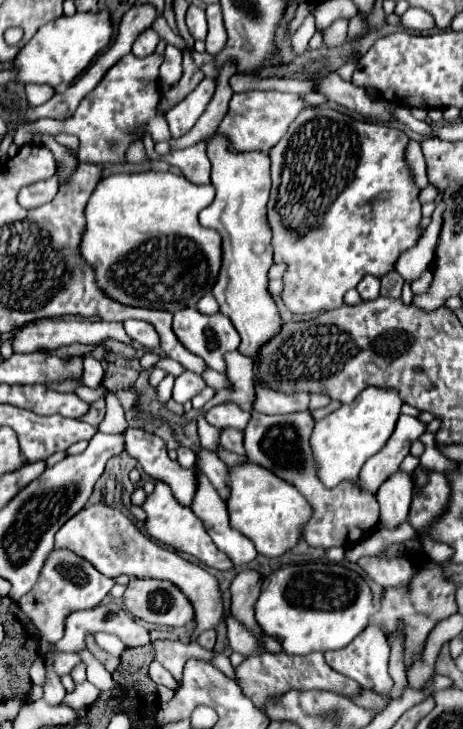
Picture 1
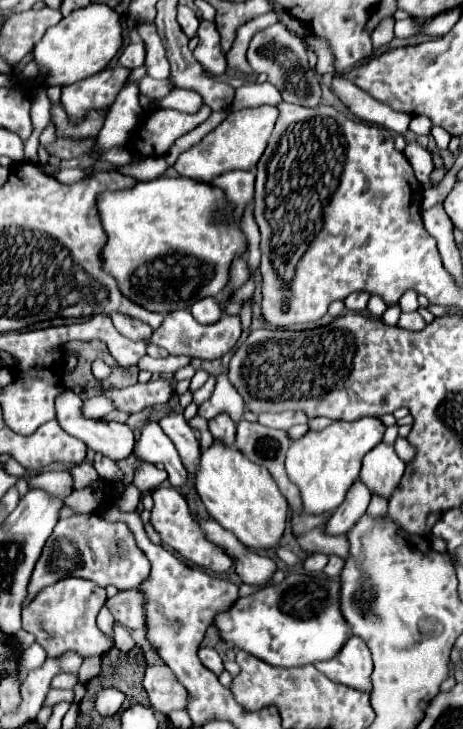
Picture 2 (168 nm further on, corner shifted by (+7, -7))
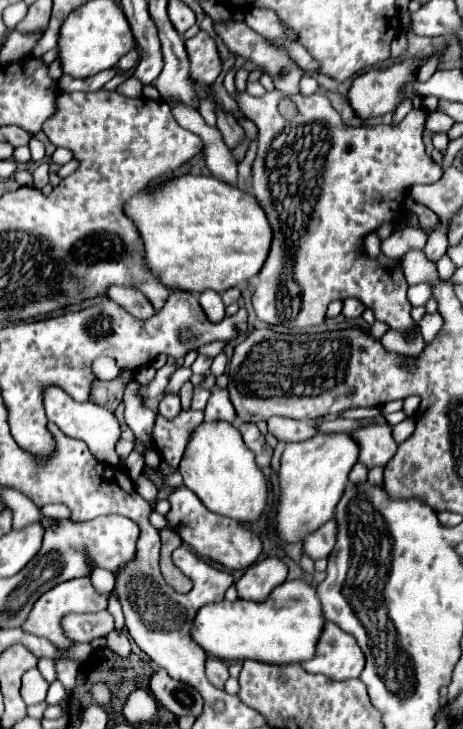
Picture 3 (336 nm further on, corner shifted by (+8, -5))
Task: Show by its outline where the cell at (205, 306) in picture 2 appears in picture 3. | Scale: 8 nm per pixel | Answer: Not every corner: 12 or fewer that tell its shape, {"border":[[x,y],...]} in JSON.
{"border":[[206,290],[198,300],[210,322],[224,318],[218,292]]}

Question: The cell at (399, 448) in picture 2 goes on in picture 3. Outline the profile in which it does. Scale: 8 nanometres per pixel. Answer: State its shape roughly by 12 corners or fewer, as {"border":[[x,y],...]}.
{"border":[[414,416],[392,426],[398,444],[412,436],[416,428]]}

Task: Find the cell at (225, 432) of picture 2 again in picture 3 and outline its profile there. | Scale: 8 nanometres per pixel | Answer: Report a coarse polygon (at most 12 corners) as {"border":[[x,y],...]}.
{"border":[[210,388],[204,420],[234,422],[236,412],[226,388]]}

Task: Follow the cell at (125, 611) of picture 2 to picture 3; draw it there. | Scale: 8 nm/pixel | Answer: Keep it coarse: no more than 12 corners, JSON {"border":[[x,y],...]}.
{"border":[[106,610],[66,614],[60,626],[76,644],[92,642],[114,630]]}

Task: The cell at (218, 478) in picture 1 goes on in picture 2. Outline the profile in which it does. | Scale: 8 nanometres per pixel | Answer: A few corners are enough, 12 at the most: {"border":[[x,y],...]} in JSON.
{"border":[[183,414],[159,424],[179,450],[187,472],[197,472],[199,440]]}

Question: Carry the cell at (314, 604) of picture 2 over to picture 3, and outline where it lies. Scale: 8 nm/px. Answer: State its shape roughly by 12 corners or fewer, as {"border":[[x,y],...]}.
{"border":[[316,588],[196,612],[190,638],[226,662],[304,662],[324,626]]}

